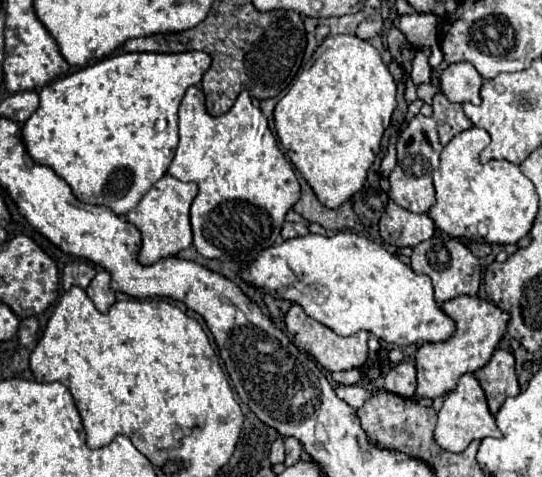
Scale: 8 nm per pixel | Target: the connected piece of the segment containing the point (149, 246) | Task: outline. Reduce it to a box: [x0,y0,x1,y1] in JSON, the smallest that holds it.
[126,175,198,265]

